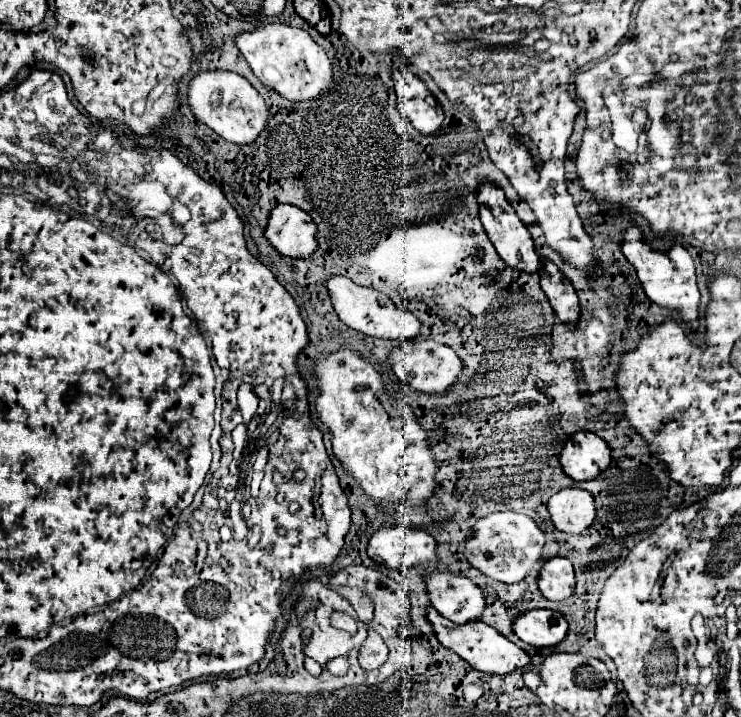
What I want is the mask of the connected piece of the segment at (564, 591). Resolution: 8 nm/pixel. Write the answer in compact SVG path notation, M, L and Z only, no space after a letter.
M553 557L545 561L539 571L539 591L549 601L563 601L571 597L575 589L575 573L569 559Z

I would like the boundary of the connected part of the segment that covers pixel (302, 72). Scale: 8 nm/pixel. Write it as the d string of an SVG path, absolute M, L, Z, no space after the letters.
M269 23L265 27L239 33L235 37L235 45L247 59L257 79L289 101L315 99L333 85L329 57L325 55L323 47L319 47L303 29L293 29L285 23Z

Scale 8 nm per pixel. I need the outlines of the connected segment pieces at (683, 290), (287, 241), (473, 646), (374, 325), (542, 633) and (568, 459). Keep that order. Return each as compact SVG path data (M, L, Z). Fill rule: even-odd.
M631 225L621 239L621 253L635 267L637 277L639 277L647 297L661 307L669 307L669 309L679 307L683 321L695 329L699 323L699 289L697 289L697 281L695 281L695 263L693 263L689 251L679 243L675 243L665 253L651 249L643 239L641 229L637 225Z
M277 205L269 213L265 237L281 255L305 259L317 249L315 229L311 217L295 205Z
M433 607L427 609L427 621L433 625L433 631L435 631L435 637L439 639L439 643L443 647L455 651L461 659L465 659L477 671L483 671L489 675L505 675L505 673L511 673L515 669L529 665L529 661L531 661L523 649L519 649L507 637L497 633L497 629L485 625L483 621L453 623L453 621L445 619L441 613L437 613L437 609L433 609Z
M343 275L329 277L325 281L325 287L329 291L329 297L331 297L337 317L345 325L349 325L351 329L355 329L363 335L379 337L379 339L415 339L415 335L421 329L421 323L415 319L415 315L411 311L397 309L395 303L387 295L383 295L371 287L355 285L351 279L347 279Z
M531 609L513 621L513 633L535 647L557 645L567 633L567 621L561 613L551 609Z
M591 431L573 433L565 441L563 451L559 455L559 463L565 475L569 475L575 481L587 481L597 477L601 469L609 465L609 461L609 445L605 445L605 441L601 441L601 437L597 437Z

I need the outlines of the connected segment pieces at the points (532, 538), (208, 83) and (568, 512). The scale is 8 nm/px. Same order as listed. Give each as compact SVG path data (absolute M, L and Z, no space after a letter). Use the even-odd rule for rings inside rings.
M503 511L503 513L491 513L473 525L473 533L465 541L463 553L465 559L471 563L471 567L479 569L487 577L501 583L517 583L523 579L525 571L529 571L533 565L539 563L543 545L545 545L545 533L535 525L533 519L529 519L523 513Z
M199 71L189 81L187 103L197 121L205 123L225 141L239 145L255 141L265 129L269 117L269 109L265 107L265 101L257 93L257 89L253 89L253 85L245 77L231 71Z
M561 489L547 501L557 531L583 533L595 521L595 503L583 489Z

